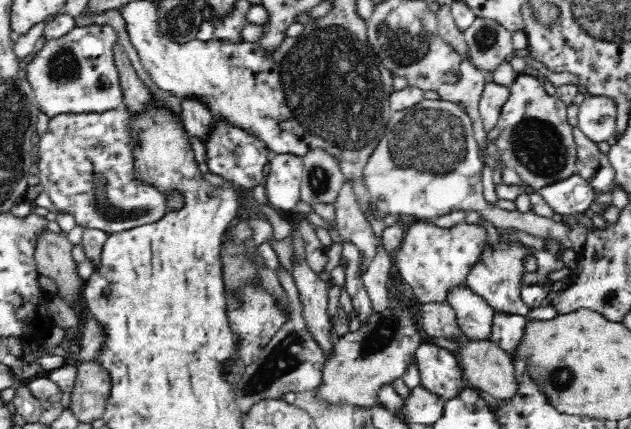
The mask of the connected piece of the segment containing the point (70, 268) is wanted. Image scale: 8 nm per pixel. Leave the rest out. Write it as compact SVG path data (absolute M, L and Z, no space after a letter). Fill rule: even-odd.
M47 226L35 236L35 267L38 274L48 276L57 283L59 292L63 299L65 299L71 307L78 303L81 294L83 293L82 279L77 275L77 266L72 258L72 245L67 241L65 234L51 232Z

